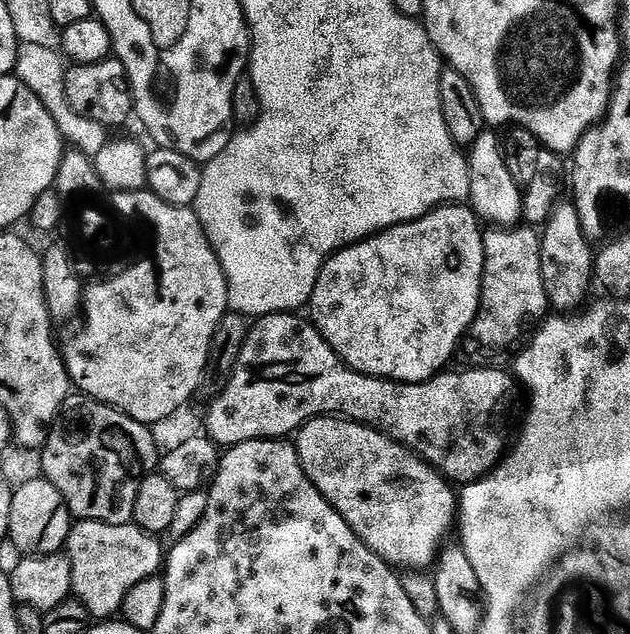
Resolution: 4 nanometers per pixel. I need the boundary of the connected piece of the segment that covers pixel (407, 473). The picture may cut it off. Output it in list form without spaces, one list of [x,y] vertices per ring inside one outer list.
[[[318,418],[311,419],[302,428],[298,429],[297,435],[294,437],[293,443],[297,451],[299,451],[299,461],[305,470],[305,474],[313,482],[313,486],[317,486],[317,490],[327,501],[333,506],[333,510],[337,510],[337,514],[341,514],[341,518],[345,518],[345,522],[349,522],[349,526],[357,534],[357,538],[373,551],[392,568],[402,570],[402,568],[419,568],[421,566],[427,568],[436,563],[441,549],[444,547],[443,539],[447,536],[447,531],[454,529],[457,524],[457,494],[451,488],[452,485],[436,469],[432,468],[426,460],[420,456],[416,456],[410,448],[404,446],[400,441],[391,439],[390,436],[382,433],[377,428],[372,428],[366,424],[360,424],[354,420],[342,418]]]

